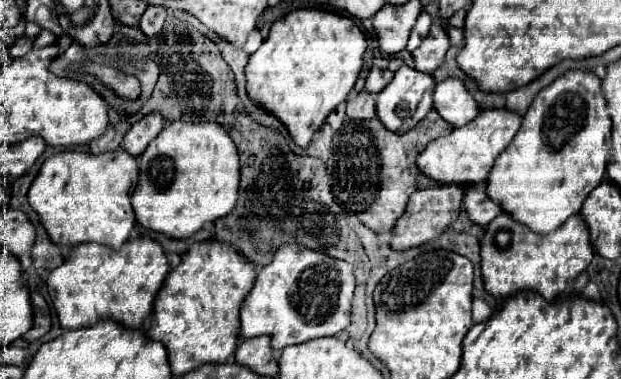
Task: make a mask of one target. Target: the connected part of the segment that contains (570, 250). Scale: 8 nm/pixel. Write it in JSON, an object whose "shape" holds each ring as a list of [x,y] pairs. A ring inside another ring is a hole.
{"shape":[[[499,214],[485,228],[485,234],[481,238],[481,274],[487,294],[493,298],[507,298],[521,290],[533,290],[551,302],[559,298],[565,292],[567,284],[589,266],[591,258],[593,248],[579,214],[569,218],[563,226],[547,236],[533,234],[531,230],[525,230],[525,226],[513,222],[507,214]],[[499,232],[509,234],[509,242],[503,246],[497,244]]]}

